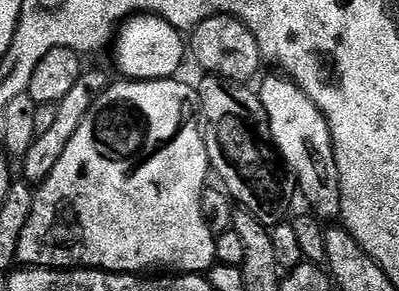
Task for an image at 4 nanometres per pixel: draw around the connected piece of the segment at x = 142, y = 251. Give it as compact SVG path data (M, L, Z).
M125 78L125 79L122 79L122 80L121 80L121 81L120 81L120 82L121 82L121 83L122 83L122 84L117 84L117 82L113 82L113 83L110 83L110 85L109 85L109 87L108 87L108 88L106 88L106 89L105 89L105 91L104 91L104 92L102 92L102 93L100 93L100 95L98 95L98 96L97 96L97 97L96 97L96 99L94 99L94 101L93 101L93 105L92 105L92 106L91 106L91 110L90 110L90 111L89 111L89 113L88 113L88 114L87 114L87 118L83 118L83 122L81 122L81 123L80 123L80 124L79 124L79 130L75 130L75 134L71 134L71 142L67 142L67 150L63 150L63 155L62 155L62 156L61 156L61 157L60 157L60 158L59 158L59 162L58 162L58 164L57 164L57 165L56 165L56 166L55 166L55 170L51 170L51 174L50 174L50 175L49 175L49 176L48 176L48 178L47 178L47 179L45 179L45 180L44 180L44 182L42 182L42 183L41 183L41 185L40 185L40 186L39 186L39 187L38 187L38 188L37 188L37 189L36 189L36 192L35 192L35 195L34 195L34 197L33 197L33 209L32 209L32 210L31 210L31 214L30 214L30 215L29 215L29 217L28 217L28 218L27 218L27 226L23 226L23 238L19 238L19 250L18 250L18 251L17 251L17 259L18 259L18 261L20 261L20 263L21 263L21 264L22 264L22 265L25 265L25 266L28 266L28 267L31 267L31 268L51 268L51 269L54 269L54 270L100 270L100 271L103 271L103 272L123 272L123 273L126 273L126 274L145 274L145 273L148 273L148 271L147 271L147 270L148 270L148 268L165 268L165 269L161 269L161 270L168 270L168 271L169 271L169 272L170 272L170 273L173 273L173 274L205 274L205 273L208 273L208 271L209 271L209 269L210 269L210 268L212 268L212 267L213 267L213 265L214 265L214 263L215 263L215 261L216 261L216 259L217 259L217 241L216 241L216 239L215 239L215 237L214 237L214 234L213 234L213 231L212 231L212 230L210 230L210 229L209 229L209 227L208 227L208 226L207 226L207 222L206 222L206 221L205 221L205 219L204 219L204 218L203 218L203 214L202 214L202 213L201 213L201 195L203 195L203 193L204 193L204 192L205 192L205 190L206 190L206 187L207 187L207 181L205 181L205 179L207 179L207 178L208 178L208 176L211 176L211 169L210 169L210 167L209 167L209 155L208 155L208 154L207 154L207 146L206 146L206 145L205 145L205 133L204 133L204 131L203 131L203 121L202 121L202 119L201 119L201 117L200 117L200 115L199 115L199 101L198 101L198 98L197 98L197 89L196 89L196 87L194 87L194 85L193 85L193 84L192 84L192 83L191 83L191 84L190 84L190 85L189 85L189 84L184 84L184 82L183 82L183 81L181 81L181 78L170 78L170 79L167 79L167 80L131 80L131 79L128 79L128 78Z

